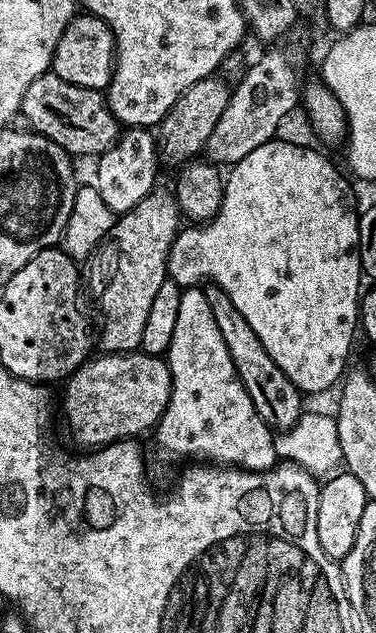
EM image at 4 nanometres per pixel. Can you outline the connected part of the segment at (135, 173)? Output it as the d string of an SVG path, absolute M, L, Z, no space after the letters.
M127 127L120 132L119 138L97 158L99 166L95 169L93 184L101 191L101 199L117 215L128 213L145 195L149 195L156 188L155 176L161 166L161 154L157 144L157 137L147 127Z

